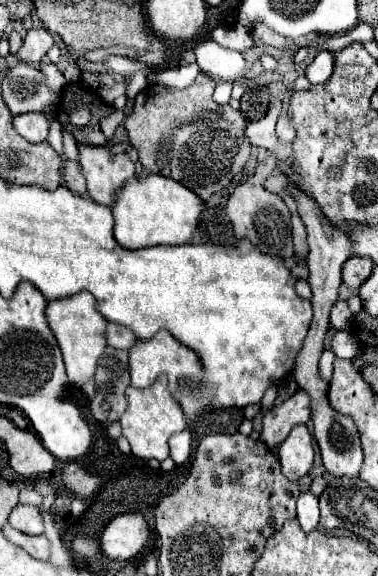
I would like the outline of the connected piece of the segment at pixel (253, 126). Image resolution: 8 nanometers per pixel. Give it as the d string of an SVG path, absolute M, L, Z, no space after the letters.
M287 88L275 102L271 102L267 114L261 120L245 122L245 138L251 142L251 146L265 146L267 150L273 150L277 154L277 160L285 160L285 156L291 156L291 144L281 144L275 136L275 124L283 110L283 98L289 92L291 88Z

